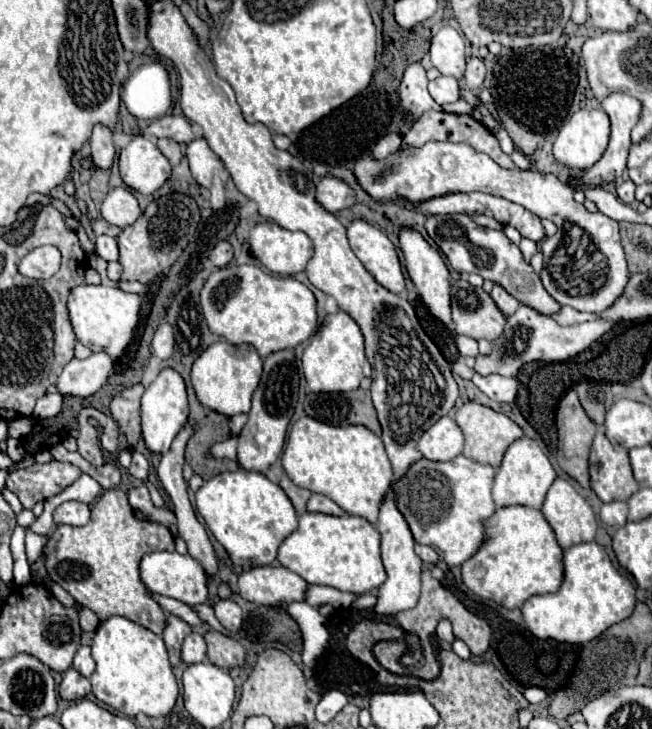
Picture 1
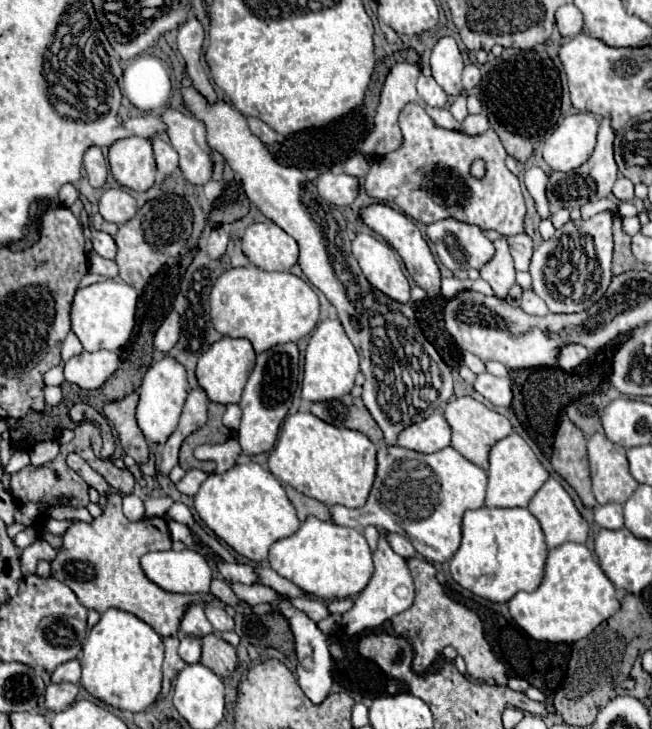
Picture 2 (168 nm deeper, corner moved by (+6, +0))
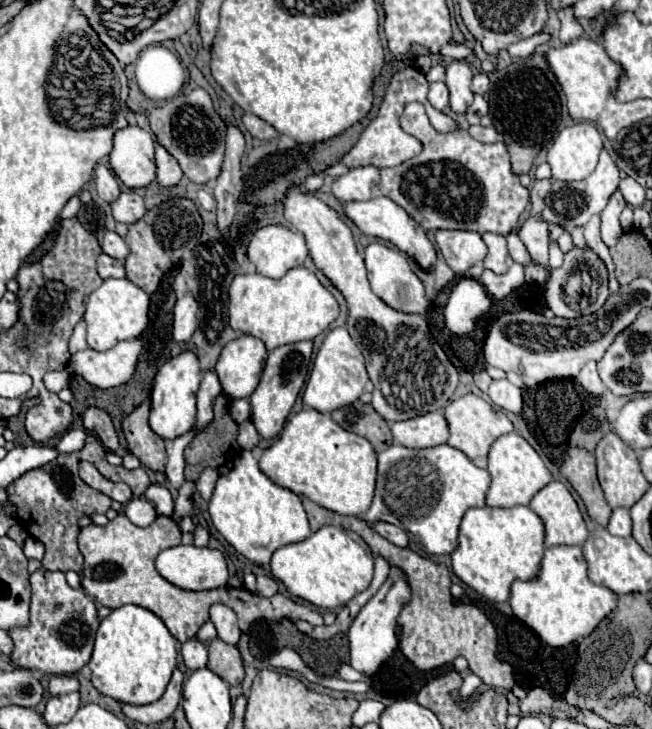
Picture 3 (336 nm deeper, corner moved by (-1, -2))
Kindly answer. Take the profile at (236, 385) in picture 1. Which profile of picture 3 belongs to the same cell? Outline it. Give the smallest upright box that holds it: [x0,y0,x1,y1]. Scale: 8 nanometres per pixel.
[216,336,266,398]

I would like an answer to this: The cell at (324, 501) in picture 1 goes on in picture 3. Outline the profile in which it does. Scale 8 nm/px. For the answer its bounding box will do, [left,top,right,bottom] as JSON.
[366,444,490,554]

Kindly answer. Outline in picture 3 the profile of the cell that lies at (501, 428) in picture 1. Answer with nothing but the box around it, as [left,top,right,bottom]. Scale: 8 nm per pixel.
[444,394,514,468]

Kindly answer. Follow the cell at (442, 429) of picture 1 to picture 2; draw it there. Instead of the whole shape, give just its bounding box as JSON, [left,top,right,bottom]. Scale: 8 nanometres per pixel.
[399,410,451,454]

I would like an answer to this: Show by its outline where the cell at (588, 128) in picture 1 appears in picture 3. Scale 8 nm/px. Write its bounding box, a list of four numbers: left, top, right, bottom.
[548,122,602,182]

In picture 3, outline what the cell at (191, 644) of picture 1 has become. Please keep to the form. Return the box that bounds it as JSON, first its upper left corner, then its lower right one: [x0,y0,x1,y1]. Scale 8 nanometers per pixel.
[180,640,208,670]

